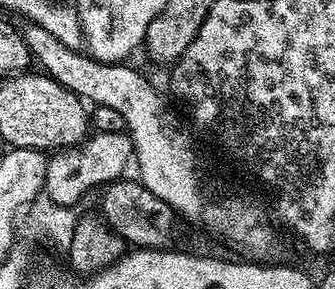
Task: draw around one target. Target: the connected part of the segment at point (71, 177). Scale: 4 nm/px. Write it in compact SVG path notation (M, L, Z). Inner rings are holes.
M103 132L94 133L86 137L85 141L74 148L57 152L48 159L46 164L46 178L44 197L55 206L76 207L80 198L88 190L96 191L111 182L118 181L125 169L130 169L133 157L133 142L128 133ZM97 186L97 187L96 187Z

